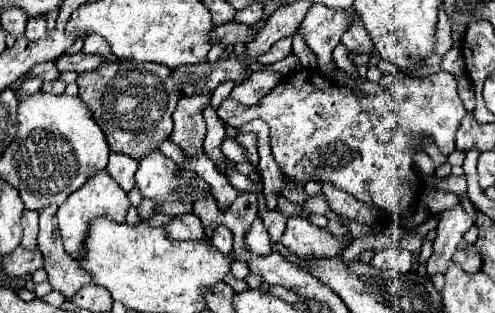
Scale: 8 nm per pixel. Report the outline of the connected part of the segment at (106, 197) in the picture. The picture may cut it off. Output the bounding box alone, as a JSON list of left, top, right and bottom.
[58,171,130,259]

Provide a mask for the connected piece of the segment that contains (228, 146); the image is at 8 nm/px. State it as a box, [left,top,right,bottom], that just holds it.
[220,139,246,163]

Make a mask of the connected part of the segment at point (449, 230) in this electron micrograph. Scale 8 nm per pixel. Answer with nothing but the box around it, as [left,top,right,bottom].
[433,205,474,261]

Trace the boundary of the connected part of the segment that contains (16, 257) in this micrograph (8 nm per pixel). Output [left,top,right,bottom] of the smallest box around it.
[2,247,42,277]

